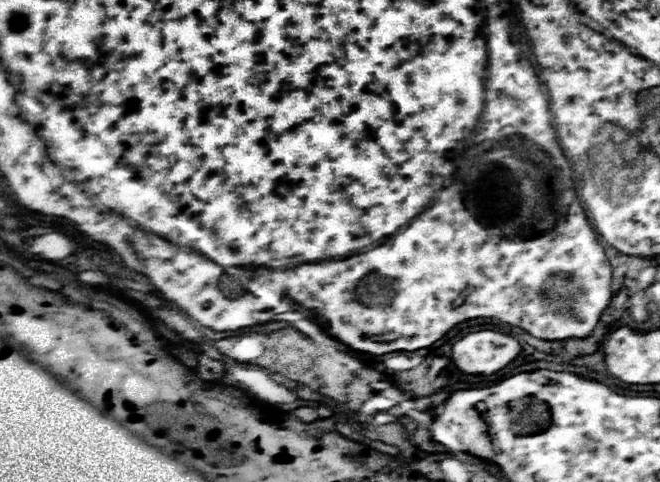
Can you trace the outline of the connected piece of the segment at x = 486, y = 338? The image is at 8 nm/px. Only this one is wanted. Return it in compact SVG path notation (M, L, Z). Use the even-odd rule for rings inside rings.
M479 330L453 344L453 362L465 374L495 374L521 352L519 342L503 332Z

